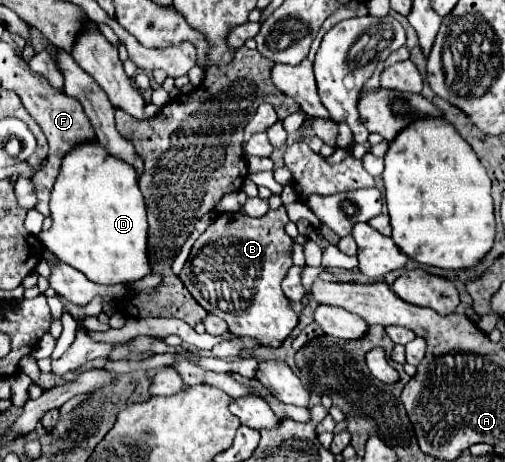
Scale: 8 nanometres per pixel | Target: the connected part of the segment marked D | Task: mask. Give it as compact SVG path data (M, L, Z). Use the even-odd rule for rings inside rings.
M99 143L79 145L63 159L61 173L51 191L51 219L51 229L39 233L39 239L59 261L77 267L89 281L119 285L151 275L147 211L135 169L111 157Z

